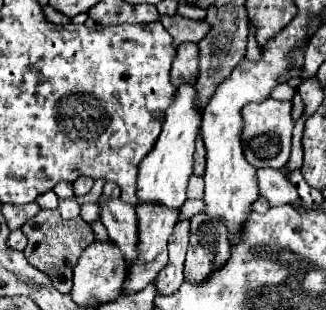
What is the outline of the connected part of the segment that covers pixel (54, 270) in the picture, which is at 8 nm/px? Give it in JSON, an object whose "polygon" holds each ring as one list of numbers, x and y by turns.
{"polygon":[[39,210,31,220,27,220,23,224,23,230,27,234,27,248,23,250,25,258,29,258,29,262,33,266,37,266,37,270,45,270,45,274,49,274,53,286,63,292,69,294,71,286,73,286,73,268,79,260,79,256,83,254,83,250,95,242,95,234,93,228,83,220,83,218,71,218,71,220,63,220,61,214,57,214,57,210]]}

